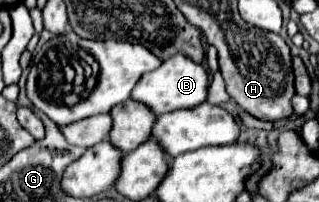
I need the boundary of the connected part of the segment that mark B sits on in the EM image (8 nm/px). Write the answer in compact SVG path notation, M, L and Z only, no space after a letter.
M177 53L177 55L169 57L167 61L163 61L163 65L157 67L155 71L145 73L145 77L141 77L141 81L137 81L137 85L131 93L131 99L141 101L143 105L149 105L149 109L159 117L169 111L191 109L191 107L201 105L207 97L207 83L209 83L207 71L201 65L193 63L189 57Z

